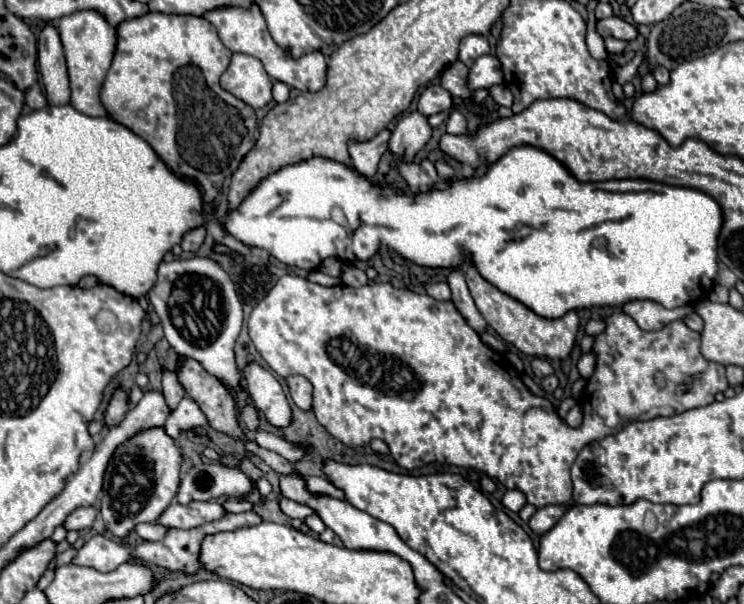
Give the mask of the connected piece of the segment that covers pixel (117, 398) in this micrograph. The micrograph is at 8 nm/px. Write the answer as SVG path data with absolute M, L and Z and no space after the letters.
M117 390L115 396L111 398L109 402L109 408L105 412L105 424L107 426L115 426L123 420L123 416L127 414L129 410L129 400L127 400L127 394L123 390Z

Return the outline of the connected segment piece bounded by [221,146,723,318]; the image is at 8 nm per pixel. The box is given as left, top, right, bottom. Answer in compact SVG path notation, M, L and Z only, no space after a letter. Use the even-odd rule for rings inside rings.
M517 146L491 164L487 174L471 180L455 178L445 190L433 190L413 198L379 188L345 164L327 158L311 158L267 176L243 200L241 208L229 212L221 224L243 244L265 248L283 264L305 270L317 270L329 256L351 264L355 260L367 260L379 246L387 246L419 266L457 268L463 262L463 250L467 250L479 274L501 292L519 300L539 316L559 318L569 310L621 306L631 300L653 300L665 308L677 308L707 296L717 276L717 236L721 232L721 220L721 206L701 190L649 180L579 184L569 170L547 152L533 146ZM623 184L633 186L633 190L621 192L619 188L625 188ZM335 206L343 210L347 226L331 220L331 210ZM597 235L606 237L605 247L593 245Z

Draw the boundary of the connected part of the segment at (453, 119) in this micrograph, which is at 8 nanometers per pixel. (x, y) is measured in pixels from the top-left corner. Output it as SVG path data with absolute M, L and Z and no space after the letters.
M451 110L449 114L449 120L447 120L447 132L449 134L463 134L467 130L467 120L465 120L465 114L459 112L459 110Z

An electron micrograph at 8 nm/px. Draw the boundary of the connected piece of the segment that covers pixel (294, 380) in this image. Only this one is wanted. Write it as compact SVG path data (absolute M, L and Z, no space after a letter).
M289 376L287 384L293 402L303 410L311 410L311 396L313 396L311 382L305 376Z

